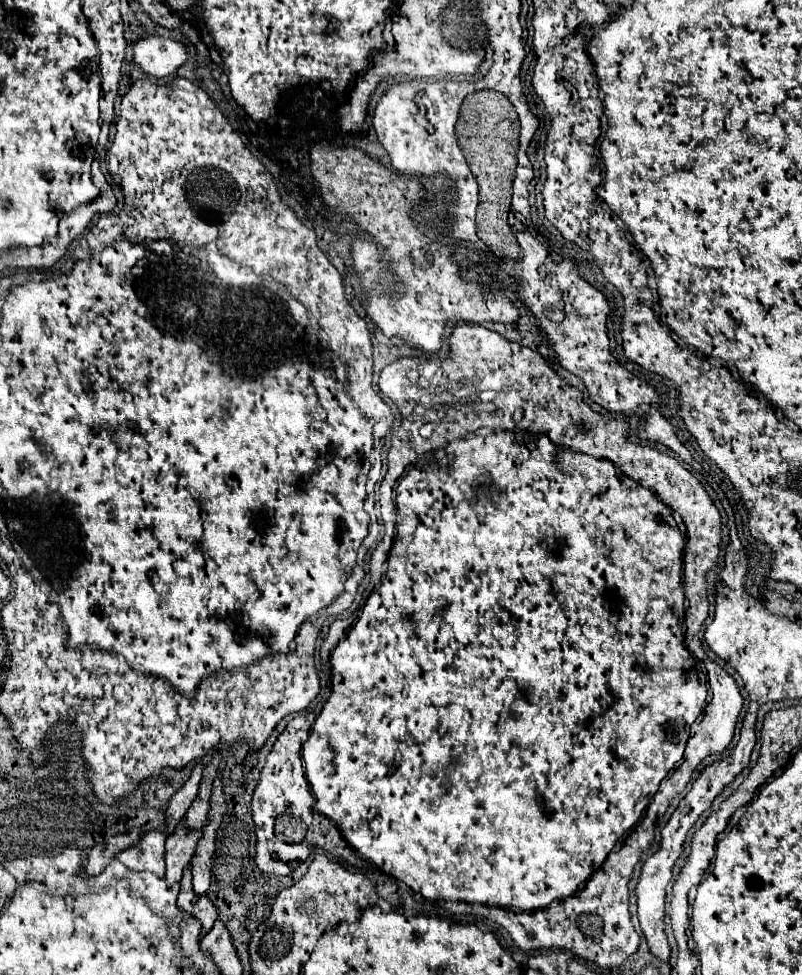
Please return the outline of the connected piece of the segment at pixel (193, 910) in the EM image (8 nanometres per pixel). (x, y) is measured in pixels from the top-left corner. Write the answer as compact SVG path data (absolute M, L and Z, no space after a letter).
M190 867L184 869L184 875L180 879L178 909L182 909L182 911L190 913L192 917L196 917L200 921L200 925L202 925L202 933L208 933L210 927L214 925L214 921L218 919L218 913L216 913L216 907L212 905L212 901L206 895L202 895L202 897L194 895Z

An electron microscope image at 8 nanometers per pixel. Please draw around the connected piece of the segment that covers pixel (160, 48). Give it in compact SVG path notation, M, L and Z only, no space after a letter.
M146 37L134 45L132 61L146 75L162 79L188 61L188 49L170 37Z

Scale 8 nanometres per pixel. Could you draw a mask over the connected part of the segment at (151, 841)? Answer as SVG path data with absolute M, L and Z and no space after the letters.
M150 831L140 837L134 847L128 847L116 855L132 871L150 871L158 877L164 877L164 841L162 831Z

